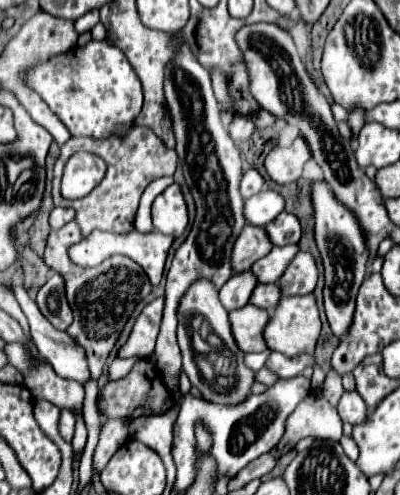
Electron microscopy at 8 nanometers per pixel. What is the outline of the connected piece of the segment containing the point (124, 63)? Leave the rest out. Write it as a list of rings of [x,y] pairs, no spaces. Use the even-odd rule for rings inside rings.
[[[91,40],[79,50],[49,58],[47,62],[29,70],[27,82],[43,96],[43,100],[73,136],[123,136],[133,128],[133,120],[143,106],[139,76],[133,72],[127,56],[119,48],[109,46],[107,40]]]

